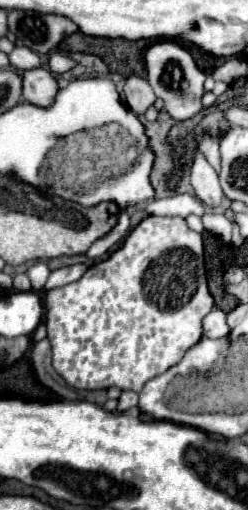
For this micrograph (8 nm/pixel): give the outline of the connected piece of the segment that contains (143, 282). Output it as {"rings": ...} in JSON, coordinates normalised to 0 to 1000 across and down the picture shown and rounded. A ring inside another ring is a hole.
{"rings":[[[601,422],[504,465],[496,480],[464,496],[448,496],[423,512],[399,512],[399,516],[367,520],[319,551],[294,551],[262,563],[230,563],[230,567],[190,571],[190,578],[181,578],[181,637],[190,637],[190,665],[206,669],[206,680],[214,680],[214,720],[302,763],[367,763],[375,767],[375,763],[480,759],[480,763],[528,763],[528,767],[560,771],[601,743],[665,731],[681,720],[714,716],[730,708],[730,700],[746,696],[746,688],[810,665],[810,657],[819,657],[810,629],[851,606],[859,606],[859,582],[835,567],[835,547],[827,547],[819,465],[802,457],[770,453],[754,445],[746,429],[730,429],[730,425]]]}

